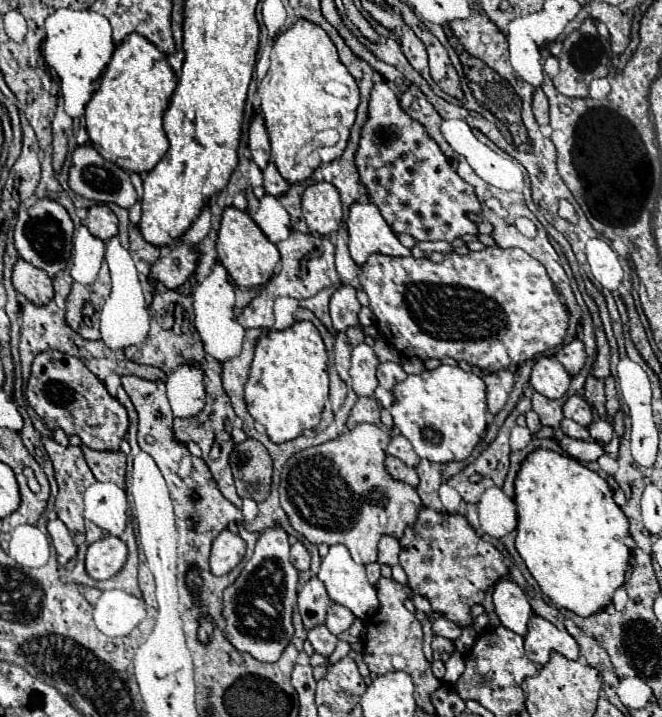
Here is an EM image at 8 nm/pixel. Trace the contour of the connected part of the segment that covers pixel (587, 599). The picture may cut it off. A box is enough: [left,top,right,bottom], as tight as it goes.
[515,449,631,617]

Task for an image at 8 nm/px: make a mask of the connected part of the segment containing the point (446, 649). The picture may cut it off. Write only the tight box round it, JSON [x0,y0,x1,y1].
[431,637,453,653]

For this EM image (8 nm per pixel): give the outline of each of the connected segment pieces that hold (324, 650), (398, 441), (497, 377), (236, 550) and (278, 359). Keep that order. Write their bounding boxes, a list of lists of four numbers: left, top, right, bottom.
[[307,625,337,657],[387,435,419,467],[483,371,513,415],[209,529,245,575],[245,321,329,443]]

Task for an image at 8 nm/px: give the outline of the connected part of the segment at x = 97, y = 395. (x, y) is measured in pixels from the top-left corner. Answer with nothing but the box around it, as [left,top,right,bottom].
[25,351,129,451]

